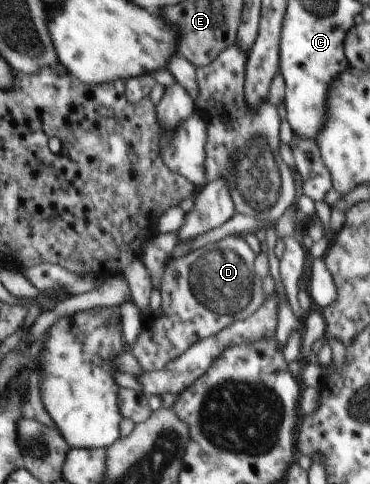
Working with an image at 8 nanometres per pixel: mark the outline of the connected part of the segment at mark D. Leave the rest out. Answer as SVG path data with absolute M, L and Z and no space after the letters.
M243 235L227 236L217 243L209 243L183 257L172 258L166 266L160 285L162 303L159 312L143 316L142 331L136 343L130 348L141 370L155 372L164 369L196 342L217 335L231 323L244 321L260 309L265 301L265 295L262 293L262 281L254 271L255 259L256 256Z

